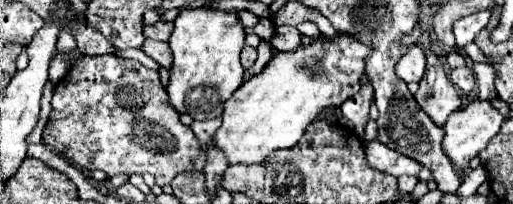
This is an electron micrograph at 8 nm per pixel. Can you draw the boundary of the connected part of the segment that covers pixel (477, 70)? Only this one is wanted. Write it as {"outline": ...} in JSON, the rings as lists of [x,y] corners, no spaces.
{"outline":[[[473,62],[473,72],[478,79],[479,83],[479,96],[480,100],[491,100],[493,97],[493,81],[496,74],[491,65],[487,63]]]}

